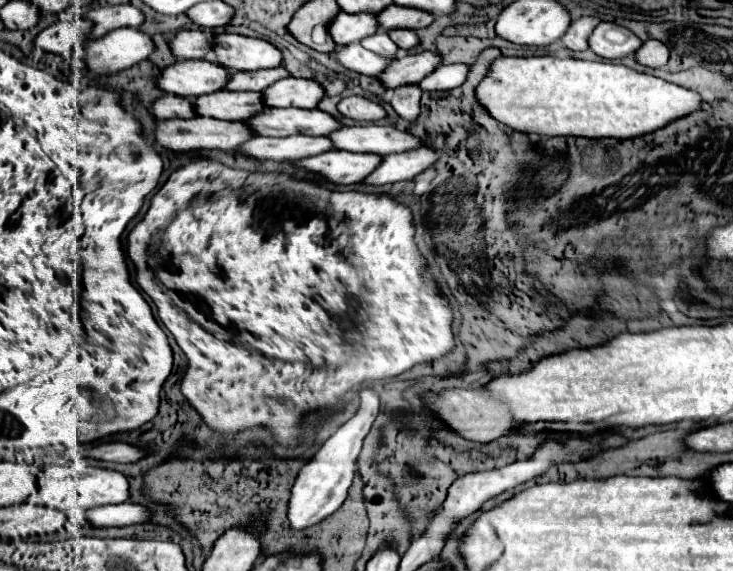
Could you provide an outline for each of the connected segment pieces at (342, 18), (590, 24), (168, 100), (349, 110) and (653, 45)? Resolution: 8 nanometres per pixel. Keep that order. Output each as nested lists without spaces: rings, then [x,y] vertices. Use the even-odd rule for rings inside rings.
[[[339,12],[331,24],[329,34],[337,46],[347,46],[353,42],[361,42],[363,38],[375,34],[375,16],[371,14],[343,14]]]
[[[583,16],[579,20],[575,20],[569,30],[565,32],[565,36],[561,38],[561,44],[573,52],[583,52],[587,50],[587,38],[591,36],[593,28],[599,24],[599,18],[593,16]]]
[[[165,94],[161,98],[157,98],[151,106],[149,112],[157,118],[157,120],[167,120],[167,118],[195,118],[195,114],[191,114],[191,106],[187,106],[187,98],[181,96],[173,96],[173,94]]]
[[[359,96],[343,98],[337,104],[337,110],[343,118],[355,120],[355,122],[373,122],[373,120],[385,118],[385,110],[381,104],[367,98],[359,98]]]
[[[647,40],[635,52],[635,60],[647,68],[661,68],[667,64],[667,46],[663,46],[663,42],[659,44],[655,40]]]

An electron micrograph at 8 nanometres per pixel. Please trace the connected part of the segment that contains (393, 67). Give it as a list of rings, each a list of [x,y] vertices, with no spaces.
[[[419,52],[419,54],[405,54],[393,60],[377,78],[387,90],[395,90],[399,86],[417,84],[431,74],[435,66],[439,66],[441,58],[437,52]]]

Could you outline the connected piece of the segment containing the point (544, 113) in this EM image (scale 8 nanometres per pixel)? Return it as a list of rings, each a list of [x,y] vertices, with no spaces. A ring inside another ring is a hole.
[[[531,56],[497,58],[475,88],[477,102],[497,122],[537,136],[635,138],[699,108],[699,94],[609,62]]]

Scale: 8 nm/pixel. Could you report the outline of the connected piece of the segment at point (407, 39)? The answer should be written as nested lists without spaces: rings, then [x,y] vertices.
[[[391,30],[389,36],[401,50],[411,50],[419,44],[419,36],[413,30]]]

